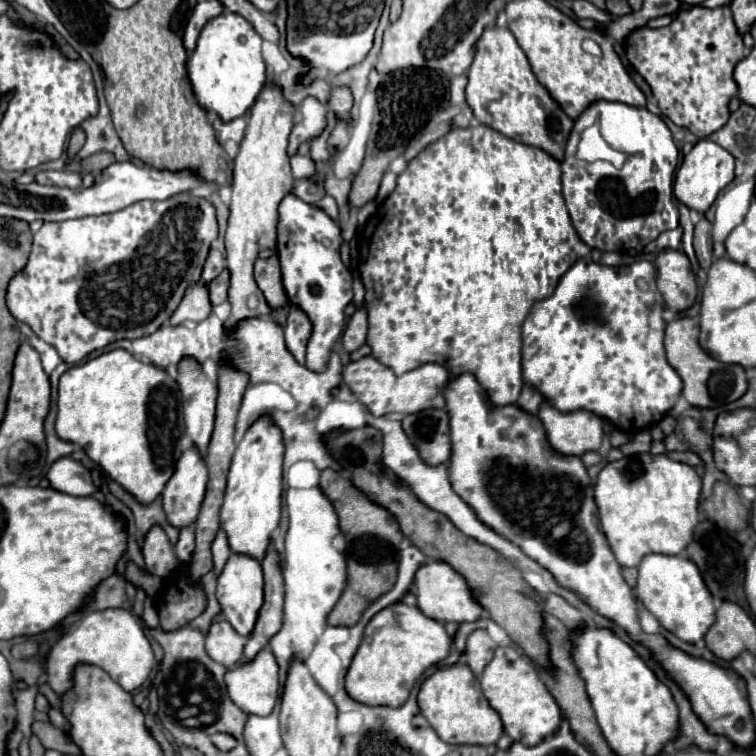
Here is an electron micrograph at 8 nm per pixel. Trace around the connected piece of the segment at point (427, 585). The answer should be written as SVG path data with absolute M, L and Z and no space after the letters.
M429 561L421 565L415 573L411 591L415 593L417 607L431 619L441 623L463 623L463 621L477 621L483 613L481 605L471 597L471 591L465 583L465 579L447 563L443 561Z

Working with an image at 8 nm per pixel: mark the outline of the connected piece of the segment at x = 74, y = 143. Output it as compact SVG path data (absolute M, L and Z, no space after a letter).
M75 127L71 141L69 141L69 161L75 157L75 153L85 145L85 131L81 127Z

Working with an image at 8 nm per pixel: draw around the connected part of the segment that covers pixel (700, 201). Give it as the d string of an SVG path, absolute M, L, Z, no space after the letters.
M701 139L685 157L683 163L675 175L675 185L673 185L673 193L675 197L685 203L689 209L695 209L699 213L705 213L713 201L717 199L719 191L725 189L731 181L733 181L733 171L735 171L735 159L733 155L723 149L721 145L713 143L711 139Z

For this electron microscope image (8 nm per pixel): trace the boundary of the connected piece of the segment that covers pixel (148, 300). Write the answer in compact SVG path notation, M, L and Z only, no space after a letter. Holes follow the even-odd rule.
M175 195L171 199L165 199L165 201L137 201L117 213L109 213L109 215L99 215L99 217L83 217L83 219L73 219L73 221L61 221L61 223L43 223L43 227L35 233L33 237L33 249L31 249L31 255L29 255L29 261L25 265L23 271L19 271L11 281L9 281L9 289L7 289L7 307L9 311L13 313L13 317L17 321L23 321L27 323L35 335L39 339L43 339L45 343L53 345L57 349L57 353L61 355L61 359L65 363L79 363L81 359L85 359L89 353L97 351L97 349L103 349L107 347L109 343L113 341L121 341L121 339L137 339L137 337L145 337L145 335L151 335L155 333L169 317L171 313L177 309L177 305L181 303L183 299L183 293L189 285L201 281L201 269L203 269L203 263L207 259L207 253L209 253L209 245L211 241L217 237L217 219L215 219L215 209L213 205L209 205L205 199L201 197L189 197L189 195ZM161 223L161 255L157 255L157 251L153 249L153 239L147 239L151 231L155 231L155 227L159 227ZM147 239L149 241L149 251L145 251L145 257L133 257L139 243Z

